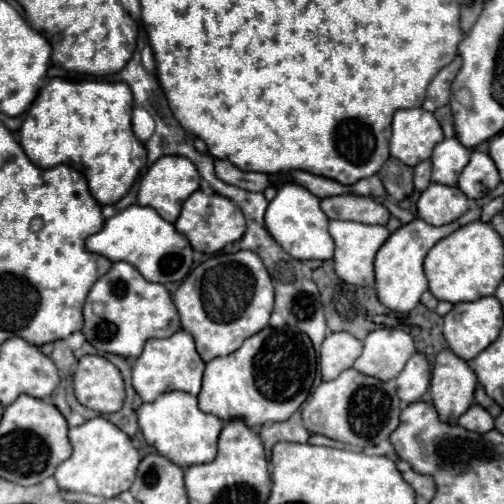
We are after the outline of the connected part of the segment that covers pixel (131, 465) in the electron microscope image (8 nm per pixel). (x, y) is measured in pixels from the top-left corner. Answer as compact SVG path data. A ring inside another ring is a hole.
M98 416L84 422L82 426L70 428L68 440L72 444L72 456L64 460L54 472L60 490L114 498L132 486L136 468L140 464L140 454L132 446L132 440L118 426Z

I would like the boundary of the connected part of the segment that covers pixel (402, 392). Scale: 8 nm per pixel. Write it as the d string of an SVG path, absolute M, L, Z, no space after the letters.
M414 354L396 378L396 392L402 404L412 404L422 398L430 384L430 364L424 354Z

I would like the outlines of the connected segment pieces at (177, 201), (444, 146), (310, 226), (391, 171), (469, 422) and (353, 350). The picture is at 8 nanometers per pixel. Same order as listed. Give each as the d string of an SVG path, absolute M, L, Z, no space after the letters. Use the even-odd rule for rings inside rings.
M162 156L158 162L154 162L154 166L140 180L138 204L154 208L166 222L176 222L182 210L182 204L198 188L200 188L200 176L190 160L186 160L184 156Z
M446 138L434 146L432 152L432 182L456 186L462 168L468 164L470 150L464 148L456 138Z
M286 182L278 188L276 198L268 204L264 222L270 236L296 260L330 260L334 254L334 240L328 234L328 218L320 208L320 198L298 184Z
M388 158L386 164L382 166L382 170L378 172L388 196L396 202L404 200L406 196L410 196L414 192L414 186L412 186L412 176L414 176L414 170L406 164L402 164L400 160L394 160L394 158Z
M472 404L460 418L458 418L458 424L472 430L472 432L490 432L494 428L494 418L488 414L488 410L484 410L482 406L478 404Z
M334 332L326 336L320 350L322 380L334 380L342 370L350 368L362 354L362 342L348 332Z

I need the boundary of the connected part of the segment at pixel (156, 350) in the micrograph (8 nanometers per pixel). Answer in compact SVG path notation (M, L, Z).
M178 330L170 338L146 342L144 352L138 356L132 368L132 386L144 402L154 402L160 394L172 392L172 390L198 396L200 384L202 384L202 372L204 372L204 362L194 348L192 336L186 330Z

